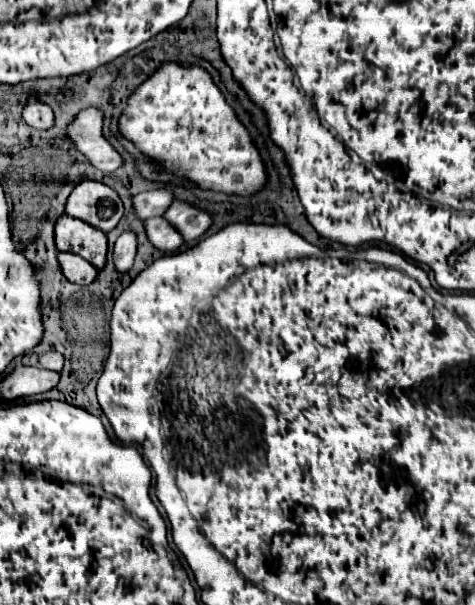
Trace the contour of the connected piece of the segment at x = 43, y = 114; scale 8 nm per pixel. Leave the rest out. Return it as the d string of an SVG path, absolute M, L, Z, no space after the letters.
M28 102L24 106L24 112L22 112L22 118L28 126L36 128L36 130L46 130L54 124L54 114L52 114L52 108L44 102Z

